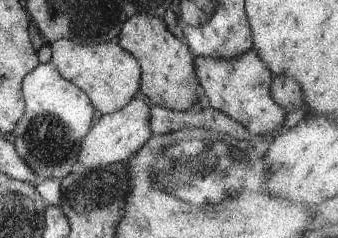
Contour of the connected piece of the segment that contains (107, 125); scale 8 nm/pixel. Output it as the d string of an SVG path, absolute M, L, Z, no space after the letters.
M133 97L127 106L117 112L103 115L97 124L92 124L84 136L78 154L78 162L88 169L127 161L153 136L150 129L150 107L143 99Z

